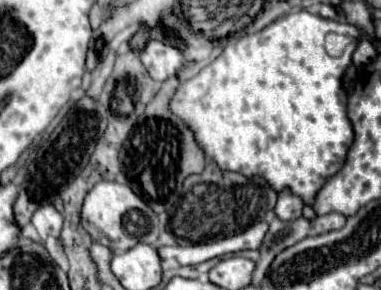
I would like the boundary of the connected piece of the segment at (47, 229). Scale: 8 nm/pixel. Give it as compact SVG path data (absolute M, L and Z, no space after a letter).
M43 205L33 213L31 223L35 225L35 229L37 229L41 239L45 239L49 235L51 237L59 237L61 235L61 227L63 227L63 217L53 205Z

